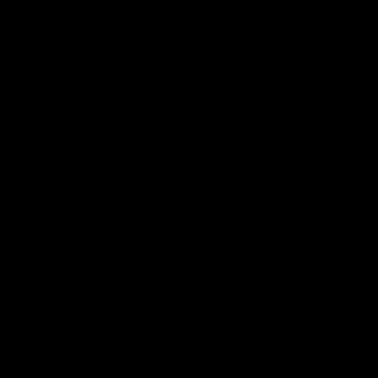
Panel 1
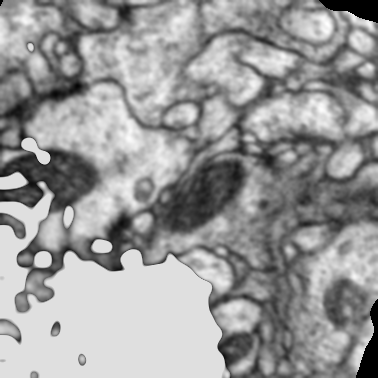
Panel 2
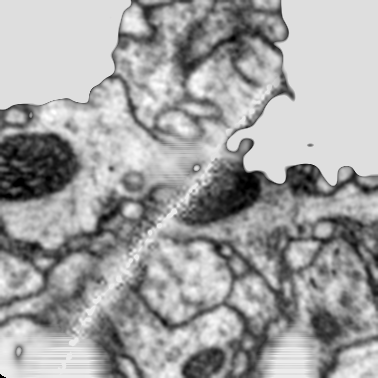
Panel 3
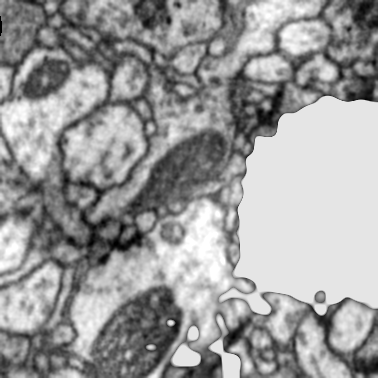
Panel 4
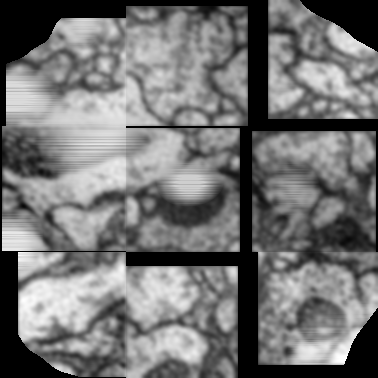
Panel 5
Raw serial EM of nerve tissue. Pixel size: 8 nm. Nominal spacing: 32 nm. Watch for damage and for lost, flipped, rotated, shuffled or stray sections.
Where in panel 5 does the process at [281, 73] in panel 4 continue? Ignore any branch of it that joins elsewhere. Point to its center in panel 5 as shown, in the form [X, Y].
[329, 207]

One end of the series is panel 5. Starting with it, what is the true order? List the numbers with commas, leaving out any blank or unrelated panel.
5, 2, 4, 3

